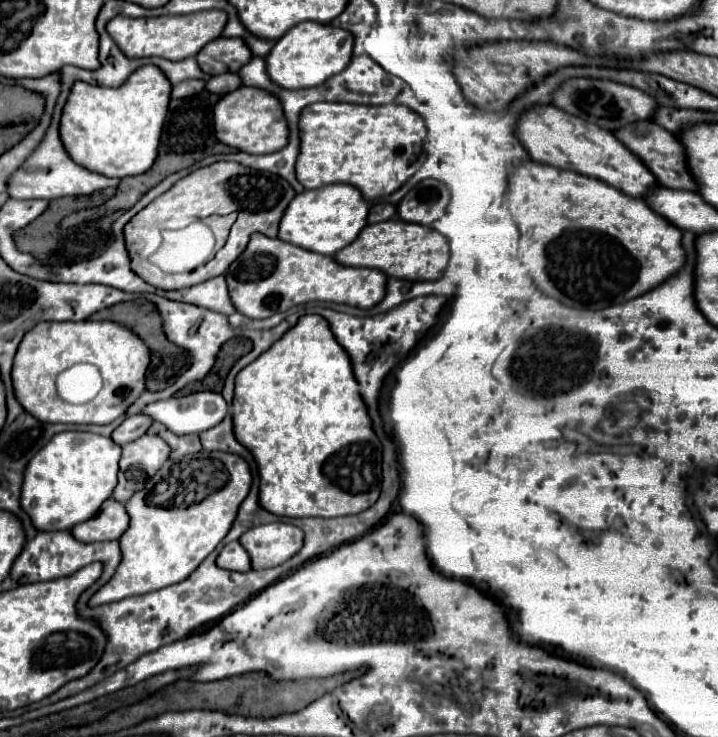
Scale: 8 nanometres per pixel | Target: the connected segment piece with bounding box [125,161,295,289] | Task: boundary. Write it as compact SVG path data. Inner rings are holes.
M217 161L213 165L201 167L191 175L183 177L181 181L177 181L165 195L157 197L125 225L125 243L131 253L131 267L141 279L149 281L159 289L191 287L211 277L217 277L225 273L227 267L245 251L251 233L259 231L267 237L277 237L279 221L287 205L293 201L293 197L295 197L295 189L283 177L277 177L273 173L255 171L235 161ZM229 213L237 213L237 221L229 231L227 243L203 267L197 267L189 273L165 273L149 261L149 255L155 253L161 245L161 231L185 229L188 227L189 217L205 219L211 215L229 215Z

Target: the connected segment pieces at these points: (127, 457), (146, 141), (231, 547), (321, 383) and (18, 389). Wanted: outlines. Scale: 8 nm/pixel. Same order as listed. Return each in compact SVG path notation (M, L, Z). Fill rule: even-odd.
M143 435L123 447L119 461L119 483L113 491L113 499L127 503L129 497L141 491L149 477L153 477L161 465L169 459L171 447L157 435Z
M143 65L121 87L115 89L77 81L63 109L61 129L59 129L67 153L73 155L75 163L107 177L123 179L123 177L145 173L147 169L151 169L153 161L157 159L157 145L161 141L161 127L165 123L165 113L169 109L171 89L173 89L171 81L155 65Z
M231 541L221 549L221 553L217 557L217 565L221 569L229 569L229 571L249 571L251 569L249 555L239 541Z
M303 315L295 327L291 327L279 341L275 341L263 355L259 355L253 363L249 363L245 369L239 371L235 379L235 399L231 405L233 411L233 423L235 423L235 437L239 443L243 443L255 457L259 467L259 503L267 511L283 517L341 517L341 515L357 515L365 509L369 509L381 495L381 457L383 457L383 445L379 437L373 431L371 417L367 413L367 405L359 395L359 385L355 381L351 359L347 351L337 343L335 335L331 333L329 321L325 321L321 315Z
M45 321L41 325L35 325L21 341L19 349L17 349L17 357L13 363L13 387L15 387L15 395L17 401L39 421L43 423L95 423L95 425L107 425L111 421L115 421L117 417L125 415L127 409L139 399L139 395L145 391L145 371L149 367L149 347L145 347L145 341L141 341L141 337L137 337L137 333L129 331L129 327L121 325L121 323L113 323L113 321ZM77 363L91 363L99 369L101 377L103 377L103 387L97 393L97 397L89 403L83 405L71 405L67 401L63 401L57 395L55 389L55 379L61 371L65 371L71 365Z

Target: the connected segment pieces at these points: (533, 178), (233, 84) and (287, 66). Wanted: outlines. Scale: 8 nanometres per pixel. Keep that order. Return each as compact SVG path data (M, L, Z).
M537 161L515 165L509 175L507 207L521 231L521 253L529 275L543 293L567 307L605 309L625 303L677 275L687 261L681 229L665 221L659 213L653 213L643 199L629 197L599 179L575 171L553 169Z
M221 73L221 75L211 77L209 83L207 83L207 91L219 93L219 95L231 93L237 87L241 87L241 77L237 73Z
M303 21L291 27L271 49L271 53L265 57L269 77L285 87L285 89L303 89L303 87L317 87L325 79L341 73L353 55L353 43L355 37L333 25L323 25L317 21Z

